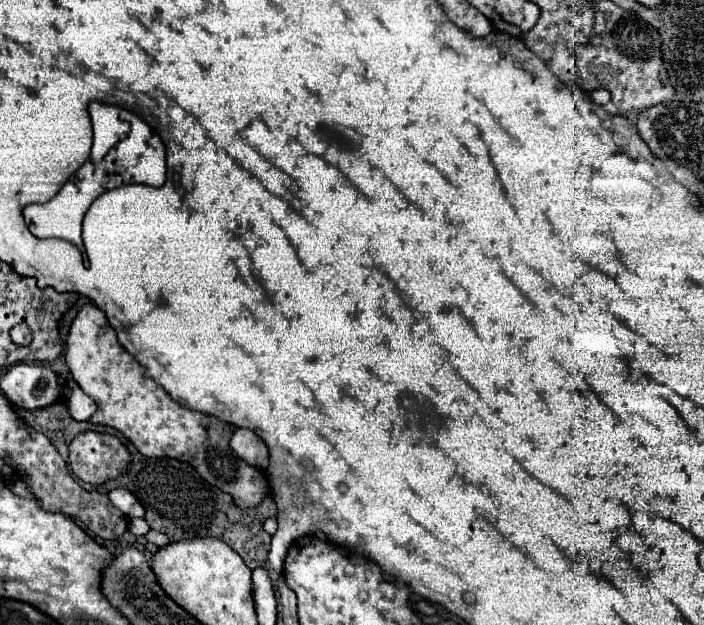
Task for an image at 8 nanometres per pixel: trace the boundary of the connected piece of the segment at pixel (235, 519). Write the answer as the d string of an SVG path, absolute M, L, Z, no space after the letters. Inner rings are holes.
M117 432L119 440L127 446L131 454L131 462L121 478L115 480L117 486L125 486L131 492L135 492L137 500L145 506L147 514L145 520L153 530L159 530L169 536L171 542L185 540L185 538L197 538L197 536L213 536L227 542L241 558L243 562L255 570L261 566L267 566L271 536L263 530L263 522L267 518L277 516L277 506L271 498L265 498L263 504L251 510L237 508L229 494L209 486L189 464L177 462L173 458L147 458L141 456L129 440L125 440Z

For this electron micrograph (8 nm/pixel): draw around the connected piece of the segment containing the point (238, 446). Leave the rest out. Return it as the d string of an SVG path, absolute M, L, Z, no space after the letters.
M239 428L233 438L231 438L231 448L233 452L245 460L247 464L253 464L255 468L261 468L265 470L267 464L269 464L269 452L267 452L267 446L263 444L263 440L247 430L247 428Z

